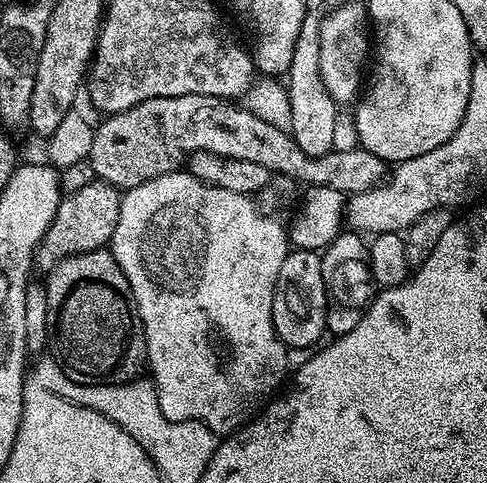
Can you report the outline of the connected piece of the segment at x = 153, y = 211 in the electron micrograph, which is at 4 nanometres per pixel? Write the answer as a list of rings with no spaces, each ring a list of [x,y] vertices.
[[[188,170],[169,171],[151,181],[143,181],[143,185],[128,188],[122,194],[119,221],[115,225],[115,233],[111,240],[111,250],[115,261],[119,265],[119,269],[123,269],[123,273],[131,285],[133,300],[137,302],[137,312],[145,330],[147,367],[150,372],[153,370],[151,379],[157,388],[157,400],[163,417],[167,417],[173,423],[202,423],[210,427],[213,434],[218,437],[232,435],[234,431],[238,431],[254,418],[258,414],[259,408],[268,404],[278,394],[279,388],[286,382],[287,372],[290,370],[287,361],[287,347],[277,335],[272,321],[272,299],[273,294],[276,293],[279,271],[284,258],[290,253],[291,244],[286,224],[284,222],[281,224],[275,216],[260,211],[252,203],[253,201],[250,196],[231,193],[231,189],[219,189],[215,185],[199,181],[194,175],[190,175]]]

